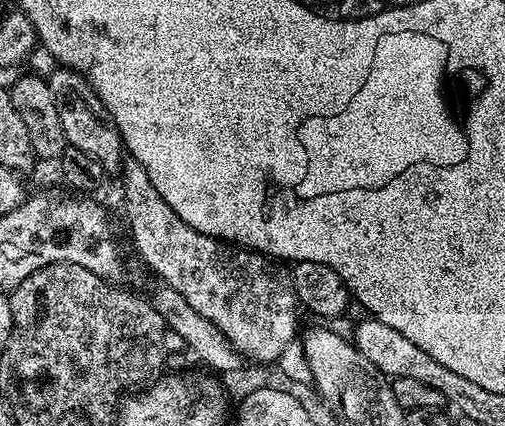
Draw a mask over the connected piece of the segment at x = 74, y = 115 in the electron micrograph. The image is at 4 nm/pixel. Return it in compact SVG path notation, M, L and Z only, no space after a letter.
M62 65L54 69L56 71L52 75L46 76L46 81L49 89L53 89L53 101L57 101L57 113L61 117L61 129L65 129L68 147L76 147L89 153L89 157L101 161L108 173L118 172L125 163L123 139L118 129L97 110L97 100L87 85L87 77L80 71L72 71L70 67Z

